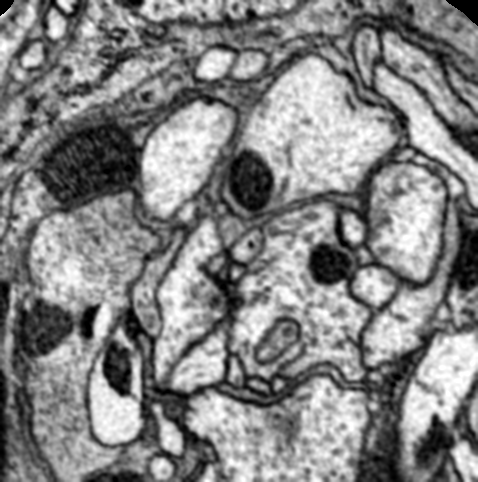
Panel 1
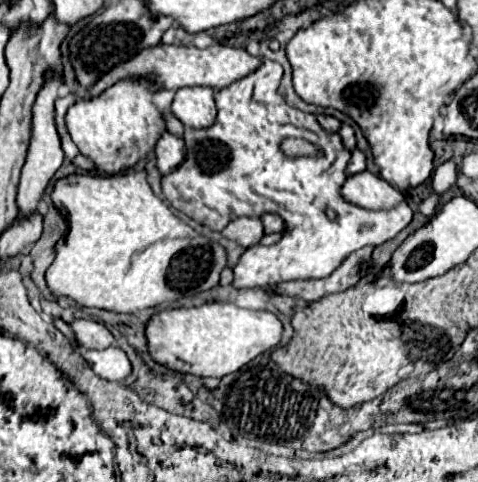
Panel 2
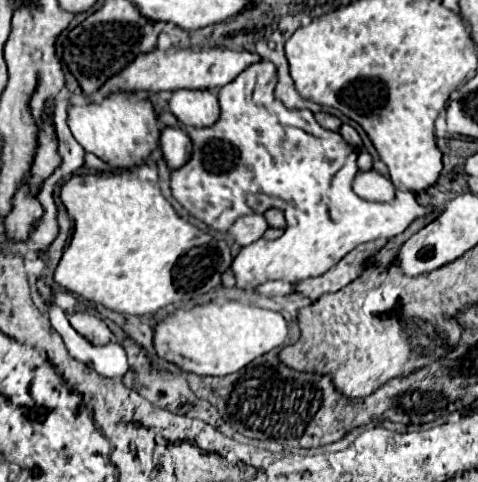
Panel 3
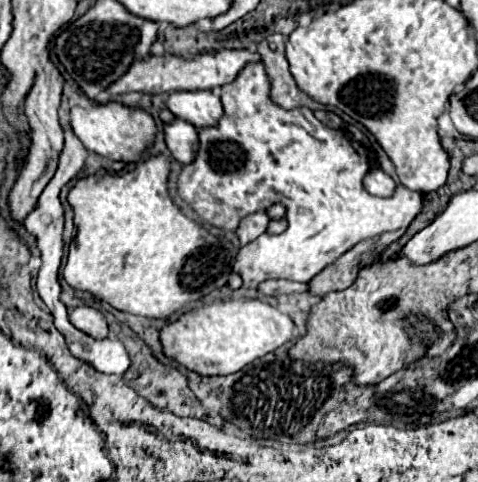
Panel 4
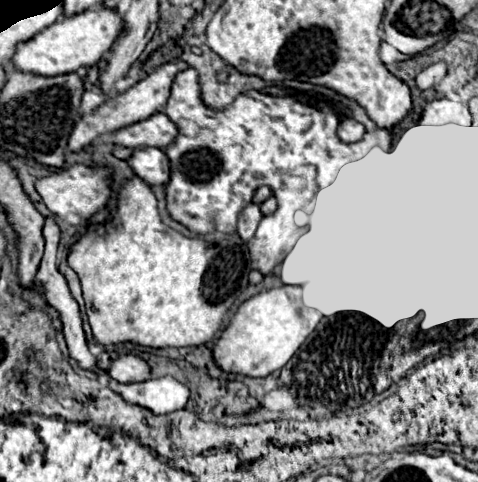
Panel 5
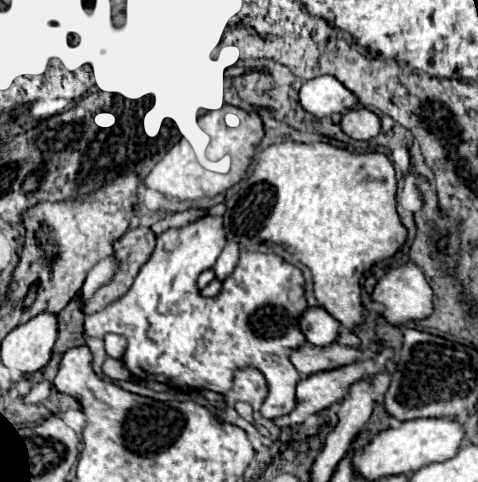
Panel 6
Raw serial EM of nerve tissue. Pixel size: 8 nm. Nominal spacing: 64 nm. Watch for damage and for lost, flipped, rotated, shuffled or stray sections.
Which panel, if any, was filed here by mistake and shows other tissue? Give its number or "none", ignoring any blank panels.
none

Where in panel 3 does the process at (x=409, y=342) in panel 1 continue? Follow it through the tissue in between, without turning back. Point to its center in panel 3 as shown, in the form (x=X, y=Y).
(x=170, y=69)

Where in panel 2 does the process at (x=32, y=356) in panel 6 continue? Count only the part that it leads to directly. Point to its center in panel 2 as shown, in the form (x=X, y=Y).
(x=460, y=227)

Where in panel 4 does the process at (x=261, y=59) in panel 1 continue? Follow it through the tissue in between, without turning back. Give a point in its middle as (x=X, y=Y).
(x=87, y=320)

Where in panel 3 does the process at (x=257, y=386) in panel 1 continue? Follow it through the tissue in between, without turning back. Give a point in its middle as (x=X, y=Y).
(x=347, y=132)

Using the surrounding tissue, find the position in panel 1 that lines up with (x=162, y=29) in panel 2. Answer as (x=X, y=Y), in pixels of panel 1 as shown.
(x=455, y=306)

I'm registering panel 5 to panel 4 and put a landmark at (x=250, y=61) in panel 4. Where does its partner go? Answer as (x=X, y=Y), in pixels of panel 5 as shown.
(x=180, y=71)

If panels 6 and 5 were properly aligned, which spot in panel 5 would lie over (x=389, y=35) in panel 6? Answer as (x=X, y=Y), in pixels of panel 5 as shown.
(x=104, y=457)

